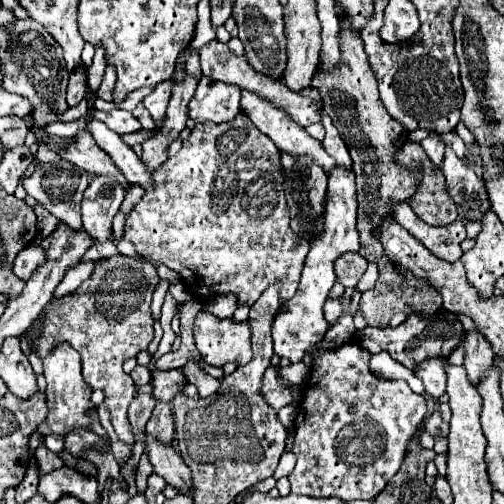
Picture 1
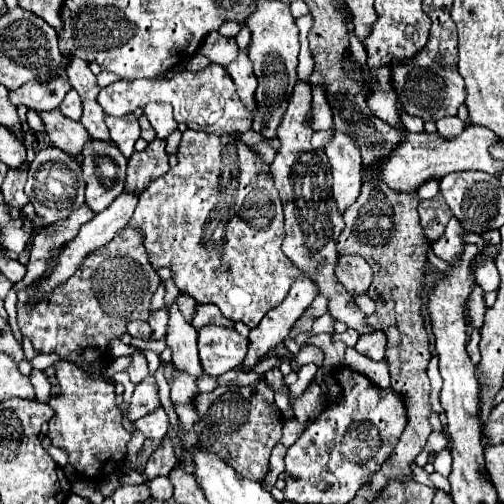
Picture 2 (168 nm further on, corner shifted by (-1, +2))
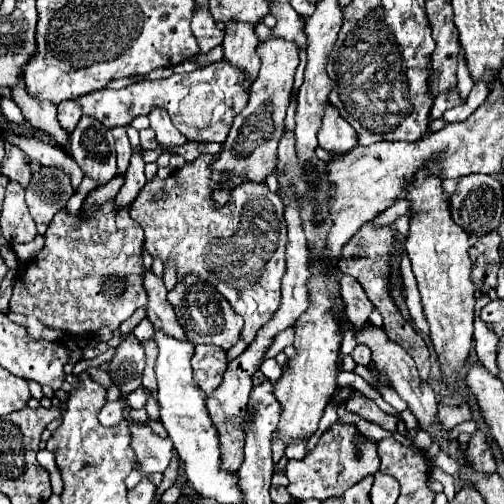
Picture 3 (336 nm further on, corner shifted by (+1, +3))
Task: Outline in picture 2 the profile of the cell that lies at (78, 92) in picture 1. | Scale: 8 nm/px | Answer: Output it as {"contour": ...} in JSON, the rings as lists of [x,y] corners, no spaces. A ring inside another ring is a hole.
{"contour":[[[71,89],[71,91],[65,95],[65,99],[63,99],[63,103],[61,103],[59,109],[61,109],[61,113],[63,113],[65,117],[79,121],[79,117],[81,117],[81,99],[79,99],[79,93],[77,93],[75,89]]]}

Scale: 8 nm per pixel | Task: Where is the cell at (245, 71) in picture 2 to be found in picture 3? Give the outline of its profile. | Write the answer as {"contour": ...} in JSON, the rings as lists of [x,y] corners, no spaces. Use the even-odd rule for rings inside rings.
{"contour":[[[225,22],[225,40],[223,40],[223,54],[229,60],[229,64],[243,68],[247,74],[247,84],[251,84],[257,78],[259,72],[259,56],[255,52],[255,46],[259,46],[259,38],[255,34],[257,24],[247,22]]]}

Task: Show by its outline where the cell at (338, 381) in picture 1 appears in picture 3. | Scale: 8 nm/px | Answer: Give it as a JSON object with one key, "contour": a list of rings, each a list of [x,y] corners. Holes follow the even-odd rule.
{"contour":[[[333,424],[333,430],[325,432],[311,454],[303,460],[289,460],[287,464],[287,478],[289,478],[289,494],[301,502],[307,498],[327,500],[331,496],[341,496],[347,488],[355,486],[367,474],[375,474],[379,470],[379,456],[373,440],[365,440],[357,434],[353,424],[341,426]]]}

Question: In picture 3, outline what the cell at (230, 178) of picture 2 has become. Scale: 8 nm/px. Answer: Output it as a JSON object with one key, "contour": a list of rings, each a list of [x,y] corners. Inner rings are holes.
{"contour":[[[199,156],[193,164],[185,164],[181,170],[173,172],[169,178],[159,180],[157,176],[145,184],[143,192],[135,198],[131,206],[131,218],[141,224],[145,230],[145,248],[153,258],[161,258],[163,262],[175,260],[179,280],[187,274],[195,274],[201,280],[215,286],[231,304],[231,308],[245,320],[245,328],[241,338],[245,344],[255,340],[259,328],[275,316],[275,310],[281,304],[281,280],[285,276],[285,244],[287,244],[287,226],[283,218],[283,202],[277,194],[273,194],[267,184],[241,184],[231,190],[231,200],[227,206],[217,210],[211,200],[211,192],[215,182],[211,180],[211,162],[215,156]]]}

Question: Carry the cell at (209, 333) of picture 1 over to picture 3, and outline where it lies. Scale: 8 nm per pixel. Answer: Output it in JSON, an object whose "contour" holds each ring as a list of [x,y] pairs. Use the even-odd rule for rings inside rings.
{"contour":[[[201,344],[195,346],[195,356],[191,362],[195,382],[207,396],[211,396],[211,392],[221,384],[223,372],[227,370],[227,352],[223,352],[219,346]]]}

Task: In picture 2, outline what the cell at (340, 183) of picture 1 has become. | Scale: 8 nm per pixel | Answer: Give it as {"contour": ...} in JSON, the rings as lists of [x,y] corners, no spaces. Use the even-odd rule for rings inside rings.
{"contour":[[[335,131],[331,143],[325,147],[325,153],[329,157],[331,175],[333,175],[333,187],[331,187],[333,199],[337,201],[337,209],[341,209],[345,213],[345,209],[355,203],[355,199],[359,197],[359,189],[361,189],[361,155],[359,155],[359,149],[351,137]]]}

